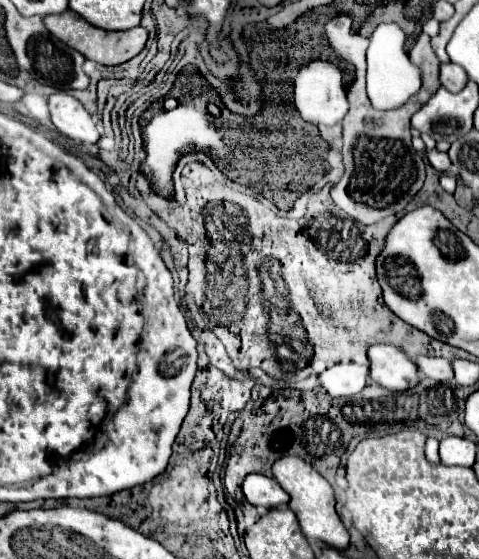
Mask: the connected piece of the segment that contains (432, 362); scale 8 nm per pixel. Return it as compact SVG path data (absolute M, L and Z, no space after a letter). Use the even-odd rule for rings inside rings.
M416 357L418 373L436 381L452 381L452 363L440 357Z

